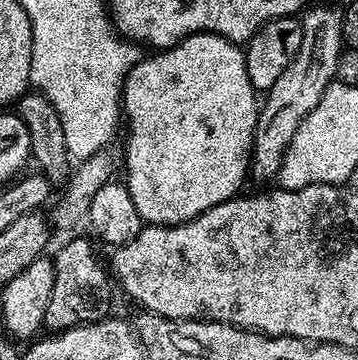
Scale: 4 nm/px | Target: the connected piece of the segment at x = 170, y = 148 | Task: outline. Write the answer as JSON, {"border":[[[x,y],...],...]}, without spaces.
{"border":[[[188,34],[186,38],[176,42],[174,46],[168,46],[166,48],[160,49],[155,52],[152,58],[147,58],[147,56],[140,57],[139,61],[135,63],[133,69],[127,74],[127,79],[123,81],[123,101],[121,103],[122,113],[125,115],[125,126],[127,122],[127,178],[125,177],[125,185],[129,196],[133,196],[133,204],[137,204],[137,212],[142,216],[144,223],[150,224],[152,226],[175,226],[178,222],[187,222],[191,218],[196,218],[201,212],[205,212],[209,208],[213,208],[217,204],[222,202],[228,202],[229,199],[236,197],[244,189],[243,181],[249,178],[249,167],[251,164],[251,146],[255,142],[255,126],[259,122],[259,112],[261,109],[260,103],[255,102],[255,97],[257,97],[257,91],[255,85],[249,80],[249,72],[247,71],[247,60],[244,51],[240,49],[236,43],[232,42],[230,38],[222,38],[219,34]]]}

